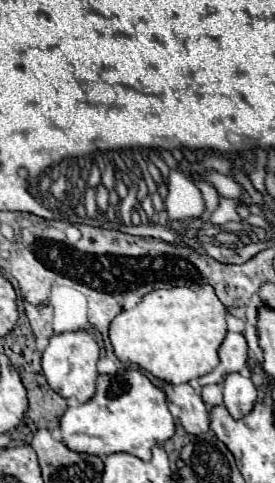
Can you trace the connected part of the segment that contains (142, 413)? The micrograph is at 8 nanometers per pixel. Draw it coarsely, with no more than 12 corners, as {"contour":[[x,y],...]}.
{"contour":[[136,367],[67,399],[62,443],[106,457],[174,435],[166,395]]}

